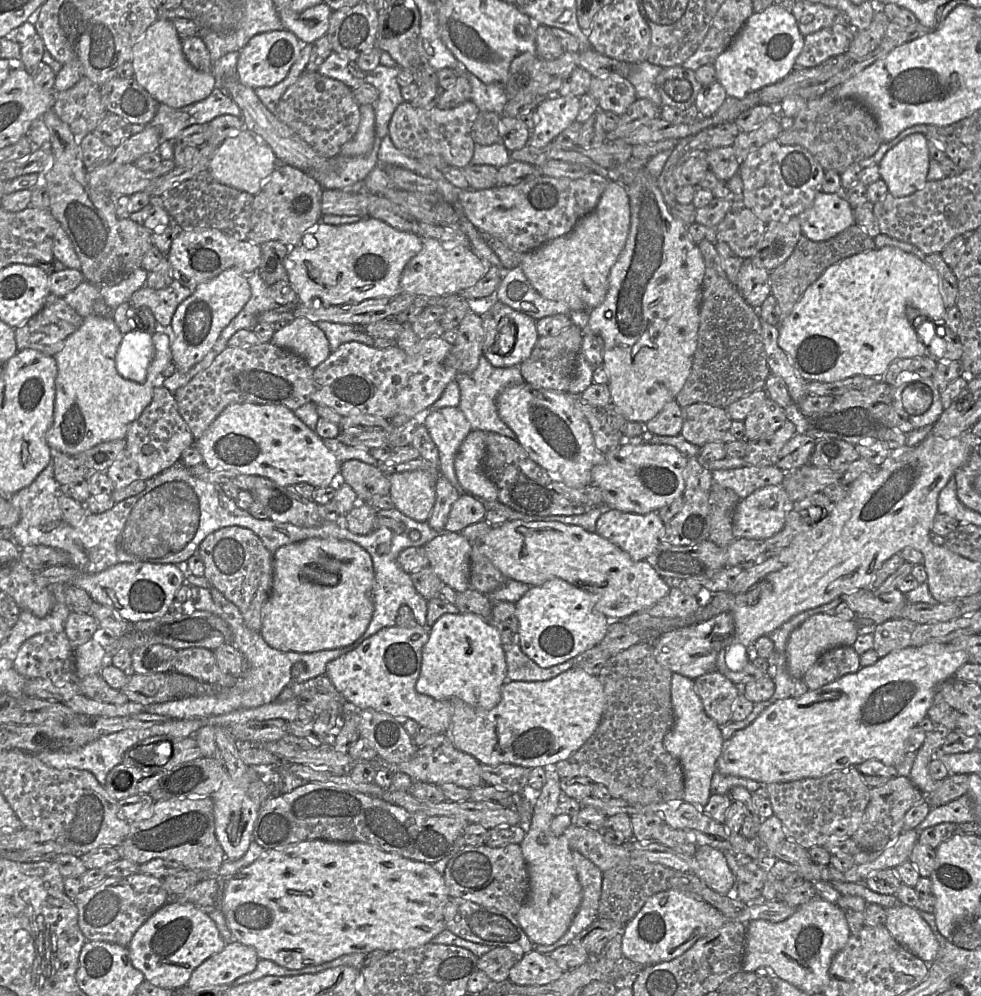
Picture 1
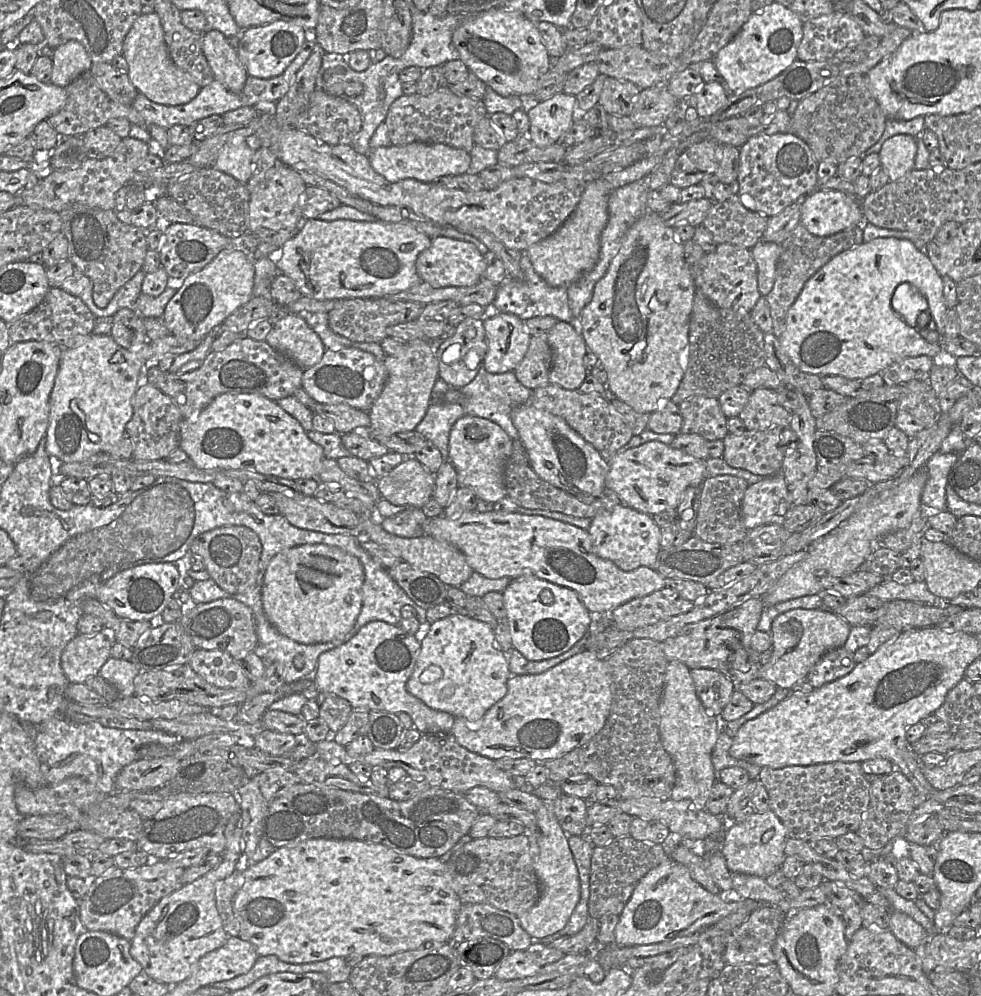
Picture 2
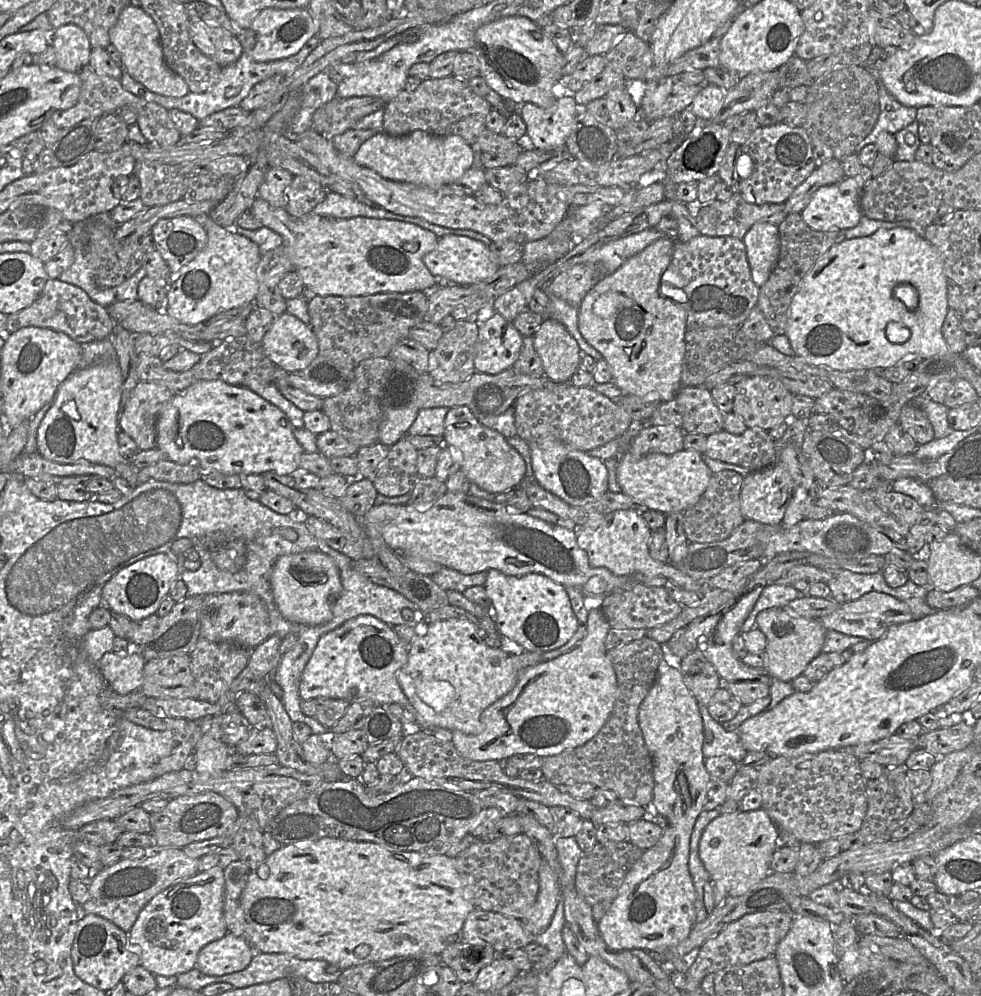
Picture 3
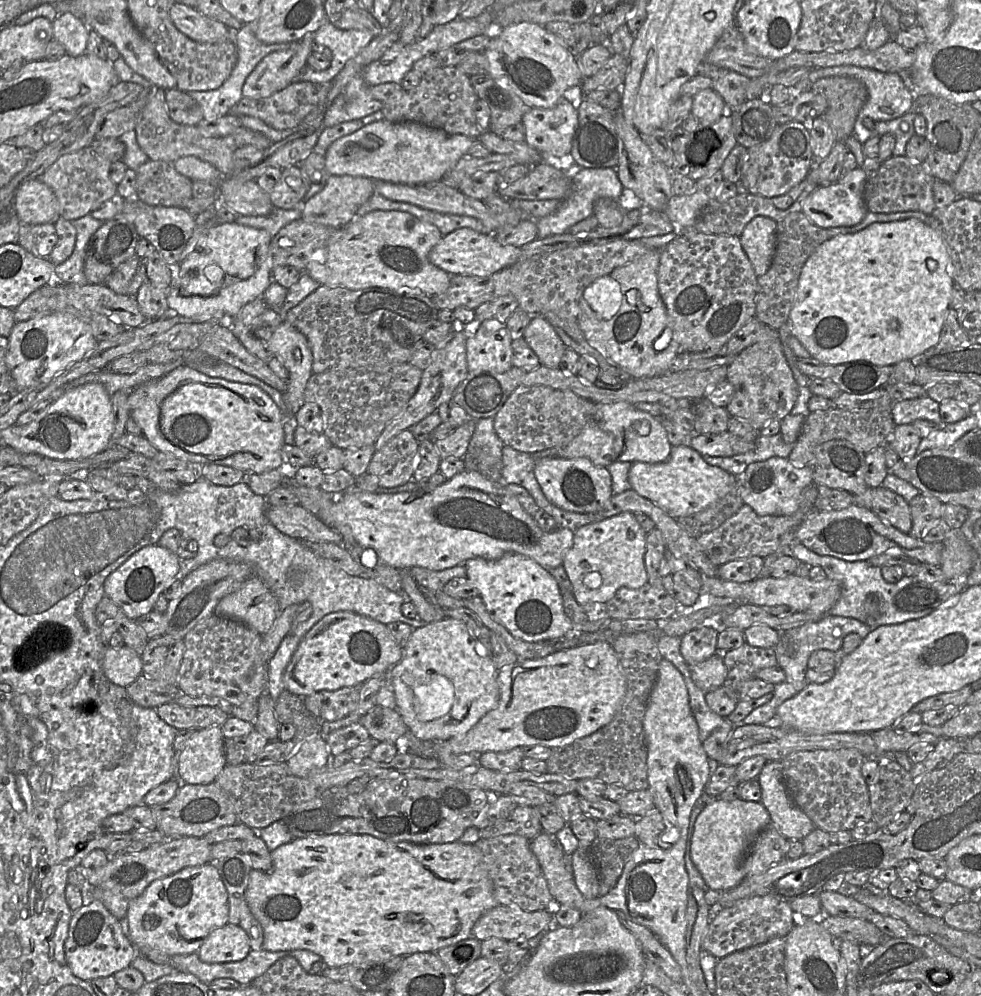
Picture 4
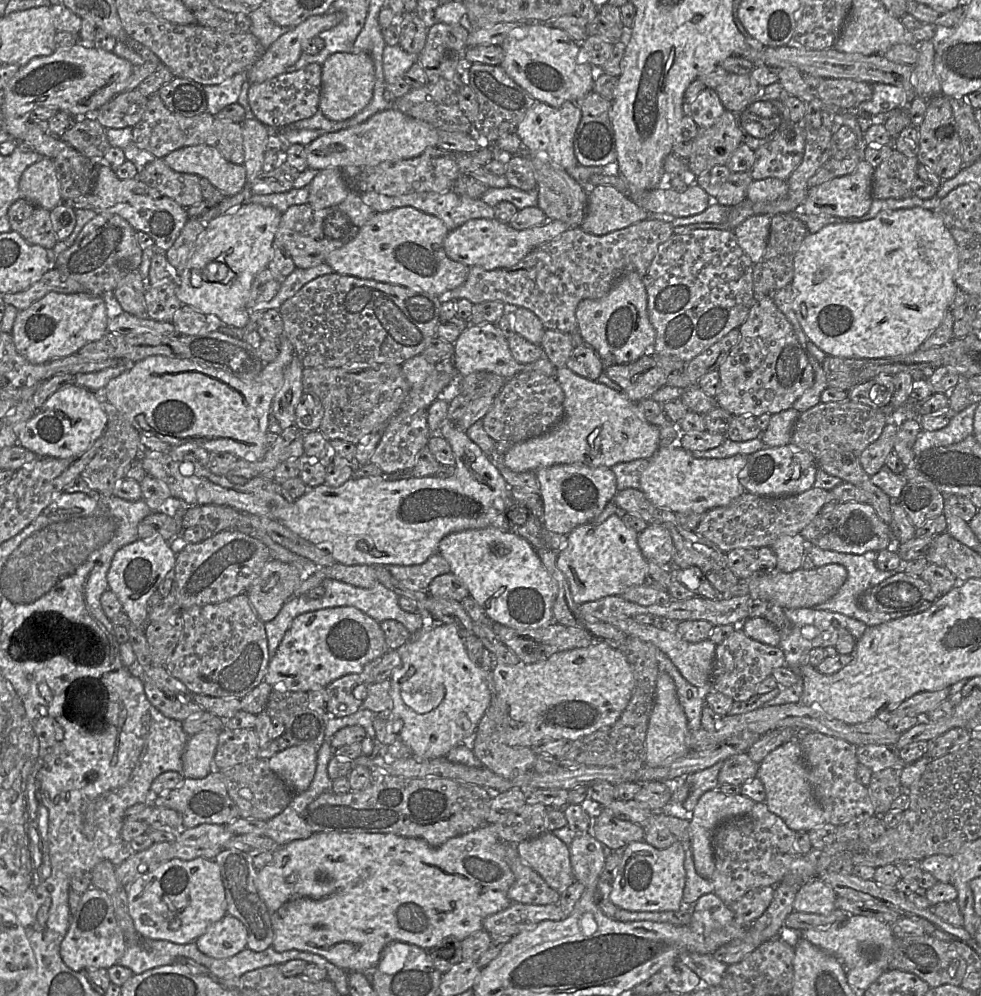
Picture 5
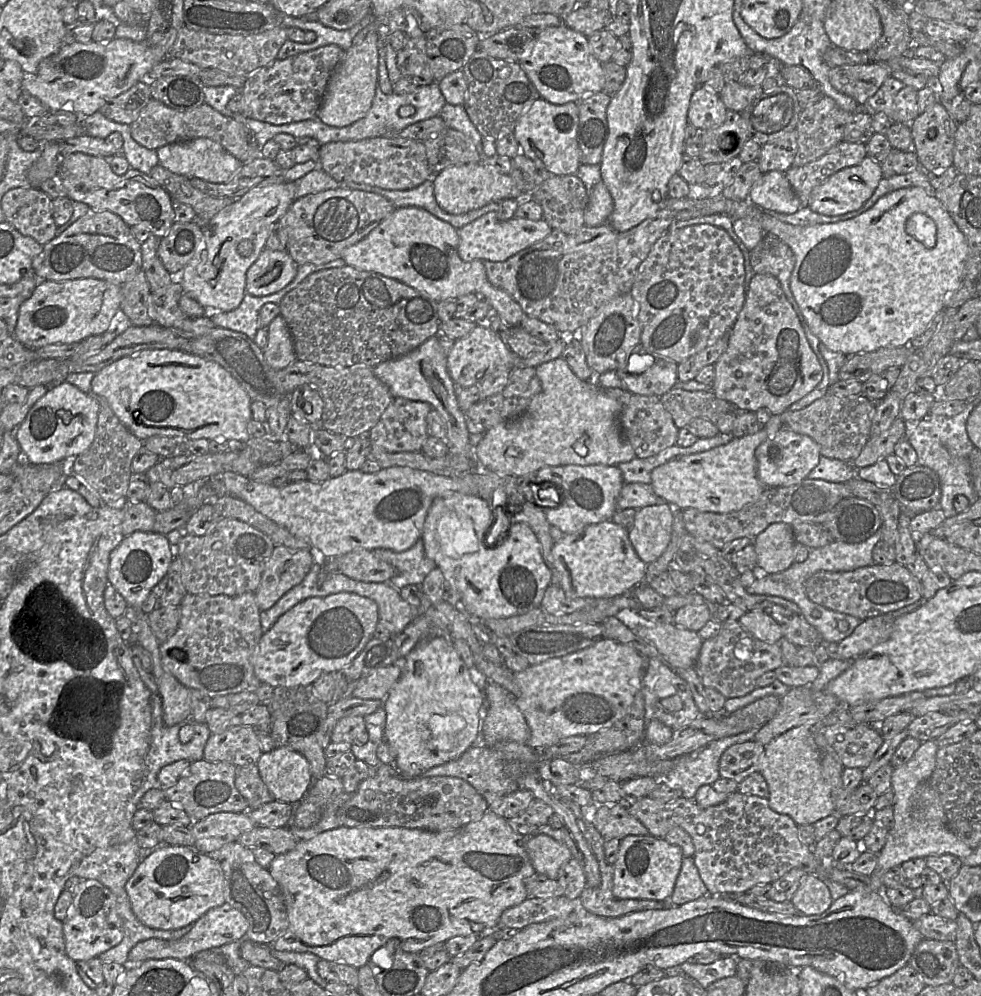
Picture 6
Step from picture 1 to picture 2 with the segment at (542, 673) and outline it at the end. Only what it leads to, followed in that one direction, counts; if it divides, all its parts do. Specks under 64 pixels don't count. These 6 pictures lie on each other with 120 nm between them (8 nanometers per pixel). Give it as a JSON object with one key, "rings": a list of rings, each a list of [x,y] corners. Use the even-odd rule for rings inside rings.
{"rings":[[[588,633],[565,653],[557,657],[541,661],[530,661],[526,659],[519,651],[512,648],[509,652],[505,652],[508,657],[510,673],[511,675],[535,675],[544,673],[575,654],[584,651],[587,641]]]}

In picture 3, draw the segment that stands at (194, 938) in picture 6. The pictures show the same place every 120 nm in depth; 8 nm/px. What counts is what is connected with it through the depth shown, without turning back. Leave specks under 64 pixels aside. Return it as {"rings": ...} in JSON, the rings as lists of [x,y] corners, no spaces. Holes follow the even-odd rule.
{"rings":[[[227,933],[199,951],[195,967],[208,976],[231,974],[245,969],[254,953],[245,940]]]}

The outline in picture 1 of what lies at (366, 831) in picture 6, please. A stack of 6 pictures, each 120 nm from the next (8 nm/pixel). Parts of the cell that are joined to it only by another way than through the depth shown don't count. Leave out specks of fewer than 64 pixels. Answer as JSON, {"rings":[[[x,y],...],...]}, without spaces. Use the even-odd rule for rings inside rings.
{"rings":[[[313,839],[283,848],[267,850],[258,860],[241,868],[225,880],[222,911],[234,941],[255,949],[259,959],[271,960],[290,970],[299,970],[311,965],[323,964],[348,954],[367,954],[374,950],[392,952],[394,950],[416,948],[430,943],[433,937],[446,929],[444,909],[448,898],[443,875],[439,874],[431,864],[410,860],[395,852],[387,852],[363,842],[334,842]]]}

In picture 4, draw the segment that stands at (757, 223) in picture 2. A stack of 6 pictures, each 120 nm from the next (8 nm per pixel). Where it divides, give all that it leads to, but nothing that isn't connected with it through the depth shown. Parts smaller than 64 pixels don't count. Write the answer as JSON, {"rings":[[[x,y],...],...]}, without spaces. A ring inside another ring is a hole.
{"rings":[[[805,178],[786,194],[777,197],[763,197],[754,194],[737,194],[724,203],[711,201],[700,212],[695,222],[695,231],[704,234],[734,235],[740,237],[745,226],[756,216],[764,216],[773,219],[776,223],[783,220],[793,212],[801,212],[805,199],[817,188],[817,186]]]}

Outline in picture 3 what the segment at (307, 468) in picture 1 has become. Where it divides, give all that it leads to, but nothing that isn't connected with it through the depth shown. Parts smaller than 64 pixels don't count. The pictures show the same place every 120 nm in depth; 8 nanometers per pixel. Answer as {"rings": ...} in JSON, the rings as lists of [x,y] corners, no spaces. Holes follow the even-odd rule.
{"rings":[[[221,380],[198,381],[182,393],[174,395],[161,411],[157,421],[156,448],[161,450],[168,459],[176,463],[195,464],[200,471],[201,478],[203,474],[207,474],[212,471],[219,471],[225,474],[237,474],[240,476],[251,474],[262,475],[266,472],[274,472],[278,475],[294,475],[300,470],[299,462],[301,455],[304,453],[304,449],[295,438],[293,430],[293,425],[282,410],[265,400],[250,388],[239,385],[231,385]]]}

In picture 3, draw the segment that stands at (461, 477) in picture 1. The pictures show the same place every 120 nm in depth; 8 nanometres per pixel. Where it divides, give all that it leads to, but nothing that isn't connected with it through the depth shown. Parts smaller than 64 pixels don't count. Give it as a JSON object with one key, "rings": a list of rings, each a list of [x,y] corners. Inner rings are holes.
{"rings":[[[466,406],[449,408],[444,422],[445,446],[460,452],[460,467],[470,482],[490,493],[500,493],[520,485],[526,477],[521,454],[498,431],[482,425]]]}

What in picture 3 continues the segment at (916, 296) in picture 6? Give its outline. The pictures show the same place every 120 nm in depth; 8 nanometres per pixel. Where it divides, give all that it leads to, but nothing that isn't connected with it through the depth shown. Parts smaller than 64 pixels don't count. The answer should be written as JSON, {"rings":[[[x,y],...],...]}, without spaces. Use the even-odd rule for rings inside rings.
{"rings":[[[898,227],[893,229],[878,229],[870,236],[846,239],[832,246],[803,277],[799,289],[792,299],[787,322],[786,336],[788,337],[795,354],[803,358],[807,363],[815,366],[827,366],[838,371],[849,370],[883,370],[896,365],[909,357],[928,358],[935,355],[947,356],[951,352],[942,334],[943,322],[949,310],[947,302],[947,283],[942,258],[938,250],[925,238],[919,236],[913,230]],[[900,284],[910,284],[918,292],[919,304],[915,310],[908,309],[901,301],[894,297],[894,290]],[[889,322],[897,322],[904,325],[911,332],[910,338],[904,343],[892,343],[888,340],[885,329]]]}

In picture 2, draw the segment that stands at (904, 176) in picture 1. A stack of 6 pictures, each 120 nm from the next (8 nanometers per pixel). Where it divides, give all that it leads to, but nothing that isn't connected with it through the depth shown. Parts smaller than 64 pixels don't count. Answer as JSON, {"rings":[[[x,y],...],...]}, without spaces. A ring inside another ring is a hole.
{"rings":[[[898,134],[888,138],[879,151],[880,167],[894,182],[915,169],[917,143],[914,136]]]}

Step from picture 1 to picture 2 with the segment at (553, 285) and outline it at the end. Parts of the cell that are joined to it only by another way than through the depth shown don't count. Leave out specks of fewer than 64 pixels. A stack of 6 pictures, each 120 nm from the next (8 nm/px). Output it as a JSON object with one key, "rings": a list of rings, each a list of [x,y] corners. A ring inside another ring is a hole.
{"rings":[[[603,179],[587,183],[579,203],[565,222],[553,234],[527,249],[534,270],[548,285],[568,287],[596,265],[601,233],[608,220],[608,200],[613,190]]]}

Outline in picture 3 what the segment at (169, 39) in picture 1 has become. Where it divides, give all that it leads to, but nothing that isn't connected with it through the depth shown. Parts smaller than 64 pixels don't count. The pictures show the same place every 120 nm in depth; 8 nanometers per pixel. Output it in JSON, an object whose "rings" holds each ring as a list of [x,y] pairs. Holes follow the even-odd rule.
{"rings":[[[132,4],[126,6],[110,29],[109,38],[111,44],[121,53],[125,70],[148,90],[170,97],[183,97],[190,92],[185,80],[166,65],[158,28],[141,7]]]}

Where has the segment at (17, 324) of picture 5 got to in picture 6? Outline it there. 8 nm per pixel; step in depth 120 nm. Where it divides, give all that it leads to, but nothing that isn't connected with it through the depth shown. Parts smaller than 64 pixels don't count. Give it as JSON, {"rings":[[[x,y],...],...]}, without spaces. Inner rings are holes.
{"rings":[[[95,278],[65,281],[42,281],[33,294],[22,302],[14,336],[25,347],[36,350],[50,344],[80,342],[87,337],[102,335],[108,331],[111,320],[120,310],[121,286]]]}

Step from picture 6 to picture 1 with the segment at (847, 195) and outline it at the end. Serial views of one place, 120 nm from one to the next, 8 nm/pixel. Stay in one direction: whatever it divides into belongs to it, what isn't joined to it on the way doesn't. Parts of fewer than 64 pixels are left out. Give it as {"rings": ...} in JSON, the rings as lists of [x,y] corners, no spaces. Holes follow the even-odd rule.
{"rings":[[[820,191],[816,194],[812,205],[797,217],[802,235],[815,242],[829,240],[855,223],[853,209],[842,193]]]}

